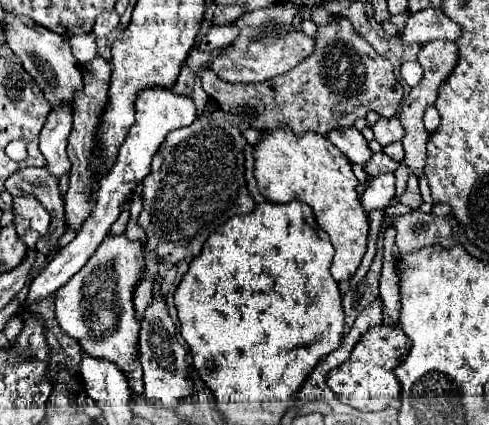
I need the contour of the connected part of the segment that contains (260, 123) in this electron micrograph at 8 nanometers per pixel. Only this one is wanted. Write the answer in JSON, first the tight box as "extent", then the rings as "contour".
{"extent":[202,16,402,136],"contour":[[[332,16],[328,24],[318,24],[312,38],[316,40],[312,56],[306,56],[286,74],[260,84],[228,84],[212,70],[204,70],[202,86],[224,112],[240,112],[244,106],[256,108],[258,116],[252,128],[288,128],[296,136],[306,132],[328,134],[332,128],[352,126],[358,118],[366,118],[368,110],[376,110],[384,118],[398,112],[402,86],[394,76],[392,64],[354,30],[348,18]]]}

